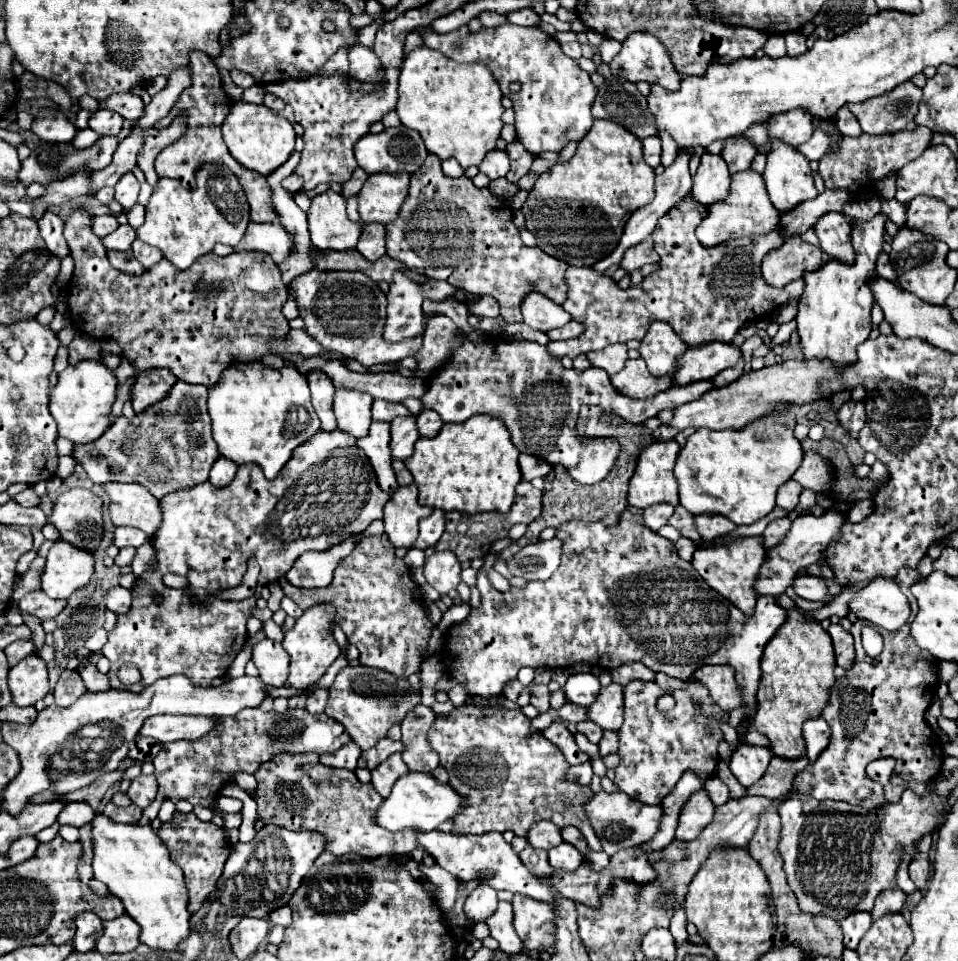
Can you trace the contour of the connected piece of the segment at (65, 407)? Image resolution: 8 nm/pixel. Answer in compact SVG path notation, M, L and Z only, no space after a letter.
M83 360L79 364L67 366L51 390L49 412L57 422L59 436L71 440L73 444L89 444L97 440L107 430L107 414L115 402L117 380L111 370L95 360Z

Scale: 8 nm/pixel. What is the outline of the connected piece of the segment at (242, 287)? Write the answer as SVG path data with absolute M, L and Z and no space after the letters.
M77 210L65 222L65 240L71 256L75 258L75 272L67 288L67 304L71 312L71 324L75 330L93 338L113 338L119 342L123 356L131 366L139 370L169 368L179 380L213 386L221 372L231 362L261 360L267 350L267 338L287 336L289 322L281 314L283 304L289 298L289 290L281 280L281 272L271 256L259 252L233 252L225 258L207 252L197 258L187 270L175 270L171 262L161 260L141 276L131 276L115 270L107 262L101 238L91 234L91 218Z

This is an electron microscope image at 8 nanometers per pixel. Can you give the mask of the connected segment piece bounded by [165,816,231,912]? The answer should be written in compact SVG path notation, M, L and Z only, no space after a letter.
M189 816L181 824L181 828L185 830L185 840L169 840L169 842L165 842L165 846L167 846L169 854L171 854L171 860L185 874L185 882L187 882L187 888L189 888L189 894L191 894L189 910L197 912L203 906L203 902L211 896L211 892L217 888L217 880L221 878L223 866L225 866L225 862L229 858L231 844L225 838L223 828L215 826L213 822L201 822L195 816Z

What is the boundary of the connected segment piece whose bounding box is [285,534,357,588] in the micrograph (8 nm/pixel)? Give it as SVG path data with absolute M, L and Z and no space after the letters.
M357 534L345 538L343 542L323 550L323 552L307 552L295 560L295 566L285 574L287 582L299 588L323 588L331 584L333 570L337 564L353 552L357 544Z

